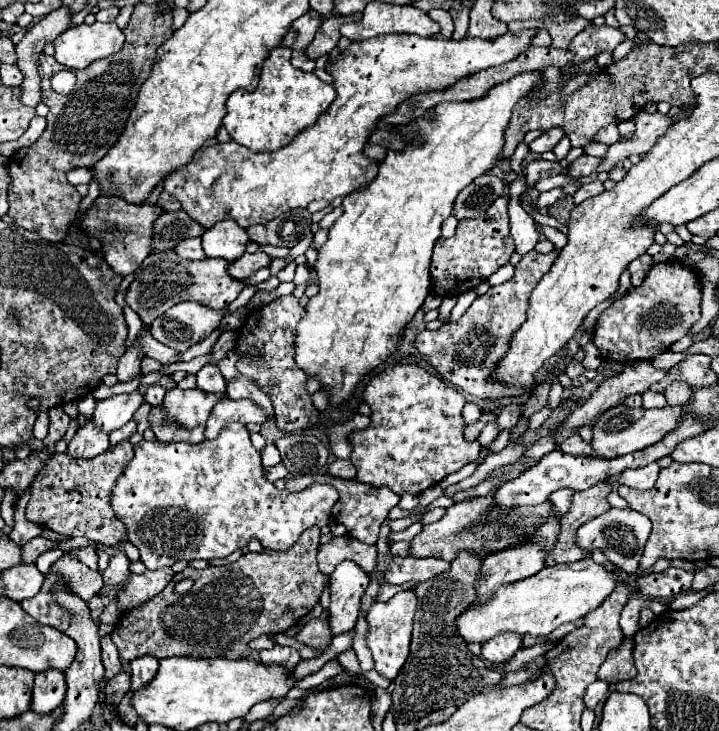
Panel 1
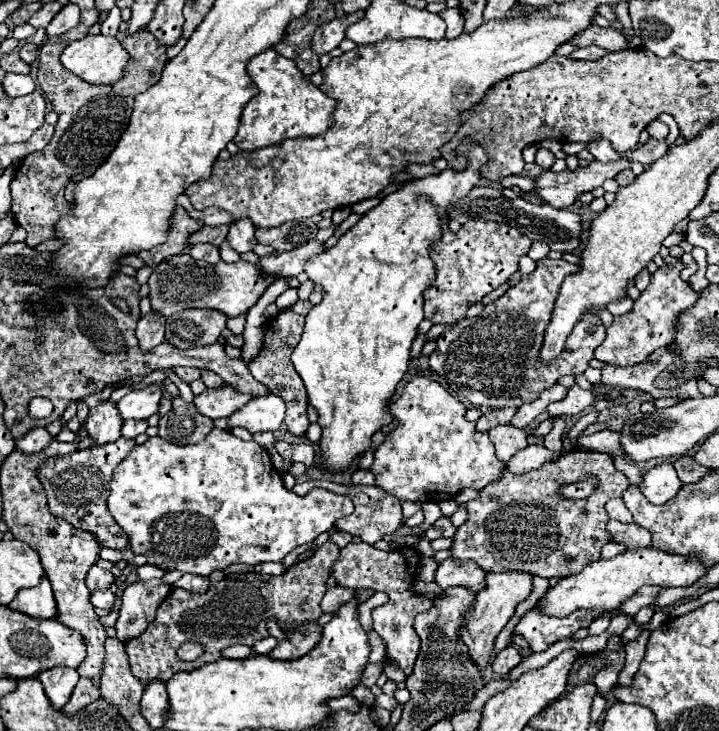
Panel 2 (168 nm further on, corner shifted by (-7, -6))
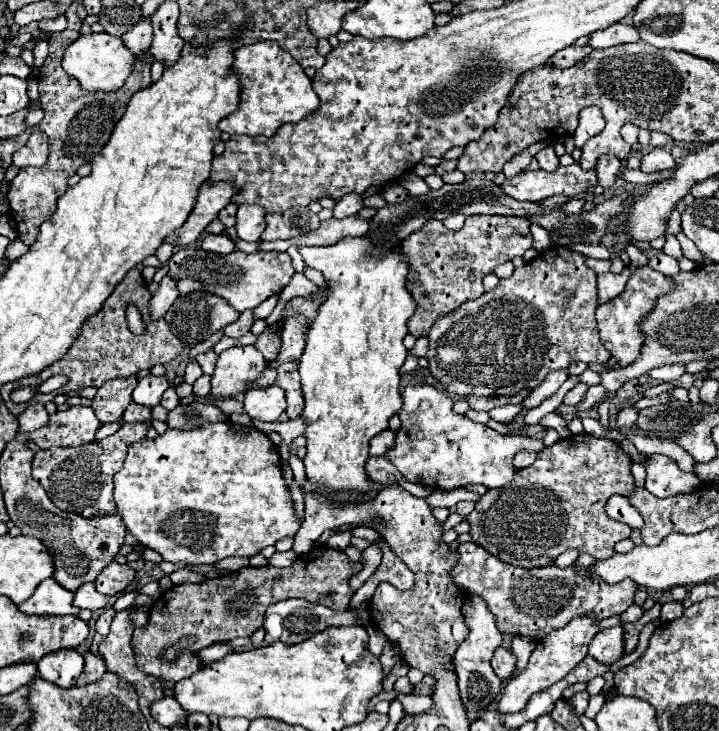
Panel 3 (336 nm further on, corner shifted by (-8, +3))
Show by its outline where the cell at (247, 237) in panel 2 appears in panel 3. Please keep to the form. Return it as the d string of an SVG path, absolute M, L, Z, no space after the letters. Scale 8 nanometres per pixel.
M240 205L238 215L236 215L238 237L244 241L260 241L260 235L266 227L264 215L266 211L260 205Z

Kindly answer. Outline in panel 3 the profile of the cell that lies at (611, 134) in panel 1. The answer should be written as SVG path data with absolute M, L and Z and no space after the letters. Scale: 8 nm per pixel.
M604 155L600 157L598 165L596 165L596 175L598 175L598 185L602 185L604 189L610 189L620 173L622 163L614 157L614 155Z

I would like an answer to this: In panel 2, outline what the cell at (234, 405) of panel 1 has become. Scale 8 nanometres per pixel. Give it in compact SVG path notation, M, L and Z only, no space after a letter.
M269 394L269 396L251 398L243 408L233 412L233 416L227 420L229 420L229 428L243 426L251 434L255 434L263 430L271 430L271 432L279 430L283 416L285 416L285 402L279 396Z

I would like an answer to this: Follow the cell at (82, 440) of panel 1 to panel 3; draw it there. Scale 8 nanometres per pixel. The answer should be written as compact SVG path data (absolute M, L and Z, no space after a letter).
M136 375L126 379L112 379L104 383L98 389L96 397L92 399L92 409L96 417L100 417L102 423L112 423L122 419L122 413L132 403L132 391L136 383L138 383Z

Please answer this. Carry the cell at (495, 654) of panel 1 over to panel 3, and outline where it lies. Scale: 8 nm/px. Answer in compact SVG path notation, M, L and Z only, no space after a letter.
M498 647L496 651L494 651L494 657L492 657L492 669L494 669L494 673L500 677L500 679L510 679L512 677L512 673L514 673L514 669L516 669L516 657L508 651L508 649L504 649L504 647Z

